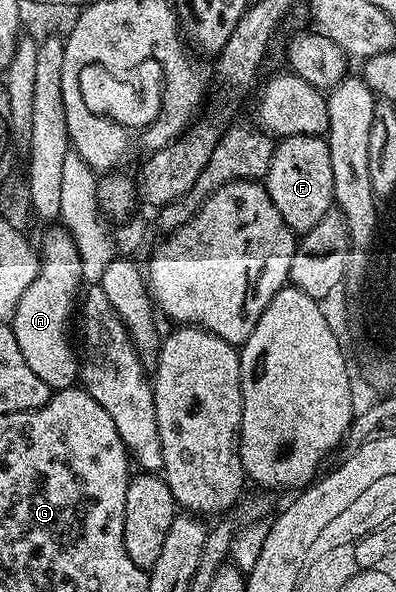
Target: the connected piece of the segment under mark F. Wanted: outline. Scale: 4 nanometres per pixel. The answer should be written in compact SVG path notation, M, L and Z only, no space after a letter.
M285 136L272 149L266 187L278 214L293 233L309 232L334 208L334 170L330 170L330 150L324 136Z

